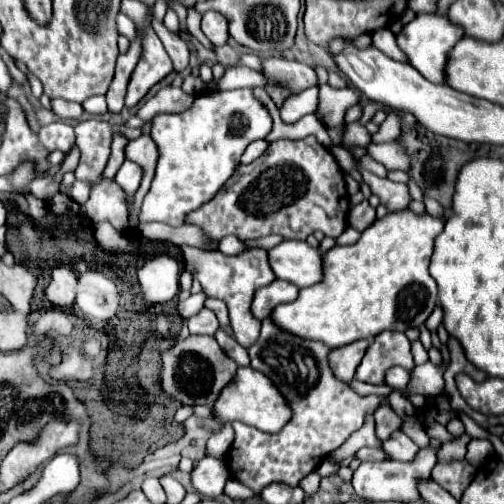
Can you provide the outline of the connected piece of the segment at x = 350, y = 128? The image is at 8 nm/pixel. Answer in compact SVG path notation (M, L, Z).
M349 123L345 125L345 131L343 131L343 147L361 147L361 149L367 149L367 145L371 143L371 135L367 133L367 129L361 125L361 123Z

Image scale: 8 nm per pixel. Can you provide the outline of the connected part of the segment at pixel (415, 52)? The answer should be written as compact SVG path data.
M419 13L411 23L407 23L399 35L397 35L397 45L399 49L407 55L409 63L413 67L417 67L419 73L423 73L429 81L437 81L437 83L445 83L445 63L447 63L447 55L449 49L453 49L453 45L463 37L461 29L457 25L453 25L451 21L447 21L447 17L439 17L433 13Z

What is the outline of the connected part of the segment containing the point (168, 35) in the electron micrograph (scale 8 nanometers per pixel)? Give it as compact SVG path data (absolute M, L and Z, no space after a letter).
M153 21L153 29L159 33L159 39L163 41L171 61L173 61L173 69L177 73L181 73L183 69L187 69L189 65L189 49L185 45L185 41L177 35L177 33L171 33L163 23L159 21Z

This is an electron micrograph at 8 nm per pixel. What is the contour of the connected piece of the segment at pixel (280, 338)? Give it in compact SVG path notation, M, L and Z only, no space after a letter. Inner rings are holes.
M265 319L259 339L247 349L251 367L265 373L281 391L291 407L293 417L279 433L263 433L245 423L233 423L235 439L225 455L231 475L249 487L255 495L269 483L299 483L305 475L315 471L327 453L335 451L345 439L357 431L367 415L373 415L377 407L389 403L385 395L359 397L347 383L333 377L327 365L327 345L319 341L301 341L289 333L277 329L273 321Z

